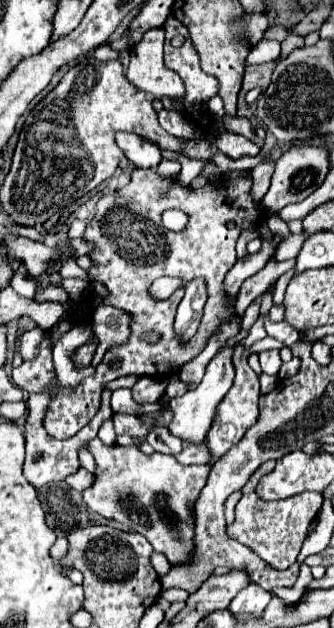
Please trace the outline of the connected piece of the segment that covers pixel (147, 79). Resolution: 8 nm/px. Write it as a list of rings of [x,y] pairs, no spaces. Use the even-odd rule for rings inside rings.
[[[150,28],[142,42],[132,50],[130,66],[126,78],[136,90],[144,92],[148,98],[174,96],[184,98],[184,84],[174,70],[168,70],[162,62],[162,46],[164,46],[164,30]]]

